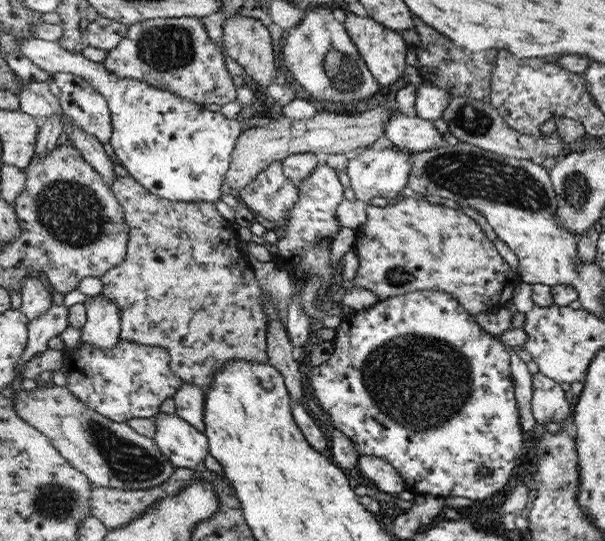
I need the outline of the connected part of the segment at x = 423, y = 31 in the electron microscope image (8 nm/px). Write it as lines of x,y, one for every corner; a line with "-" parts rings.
419,17
415,18
415,31
420,35
420,43
415,46
418,73
427,81
433,80
434,85
446,89
451,97
468,97
482,100
490,95
490,79
496,64
497,51
489,49
479,53
467,52
455,45
453,39
437,33
433,27
423,23

